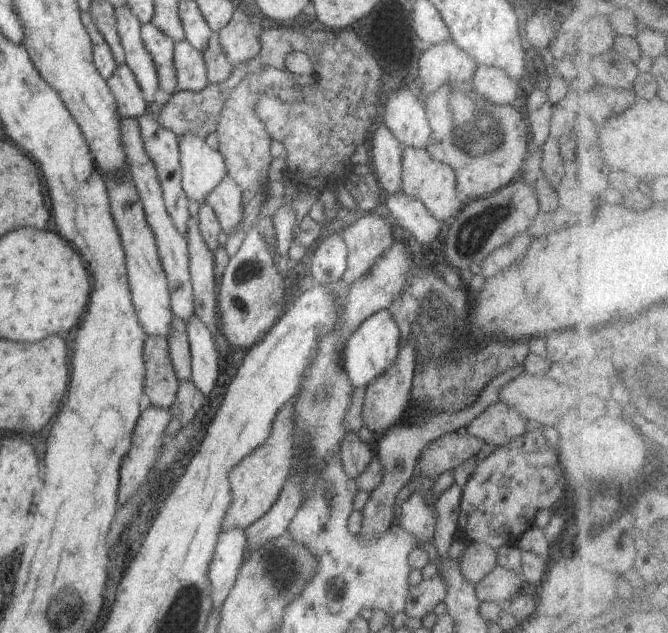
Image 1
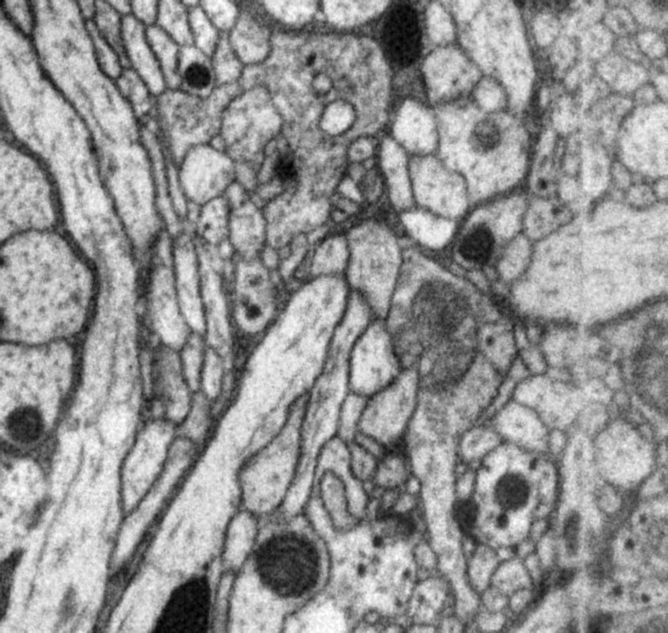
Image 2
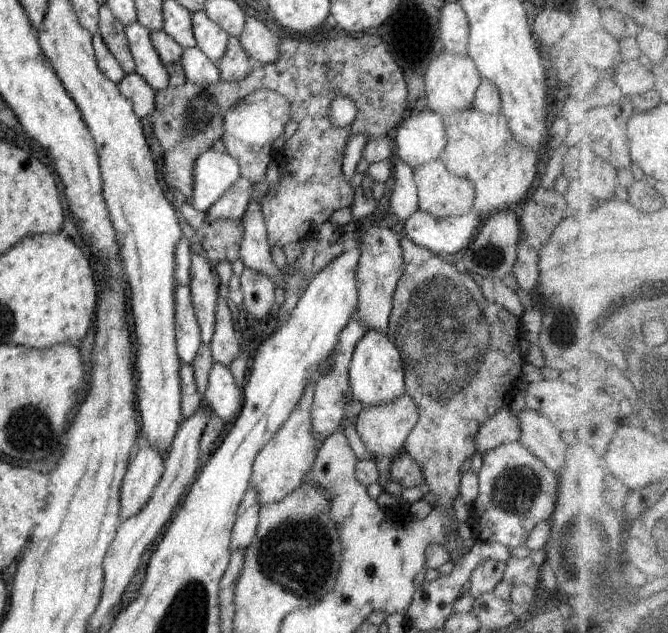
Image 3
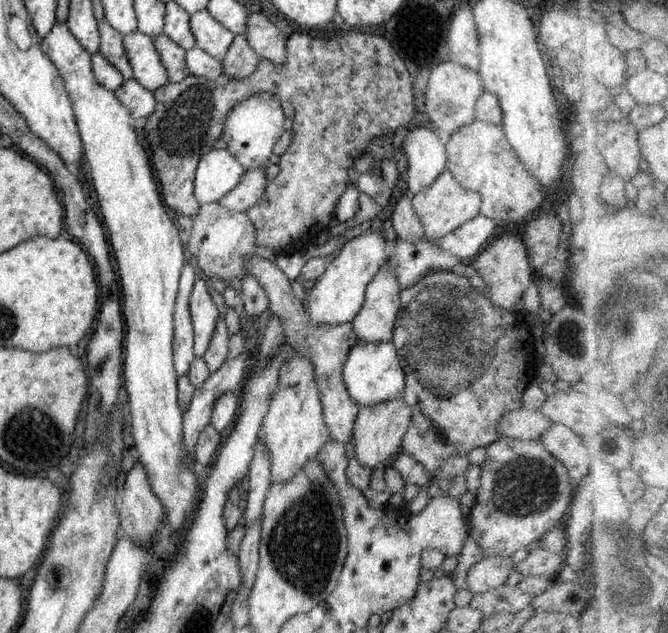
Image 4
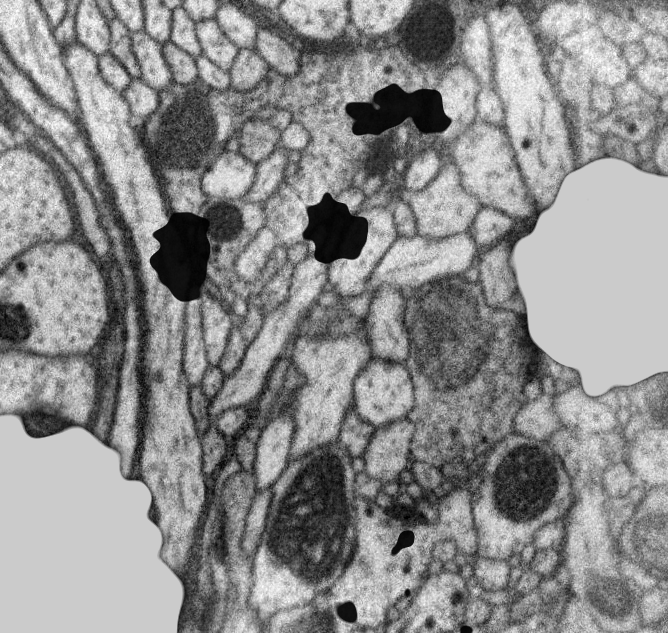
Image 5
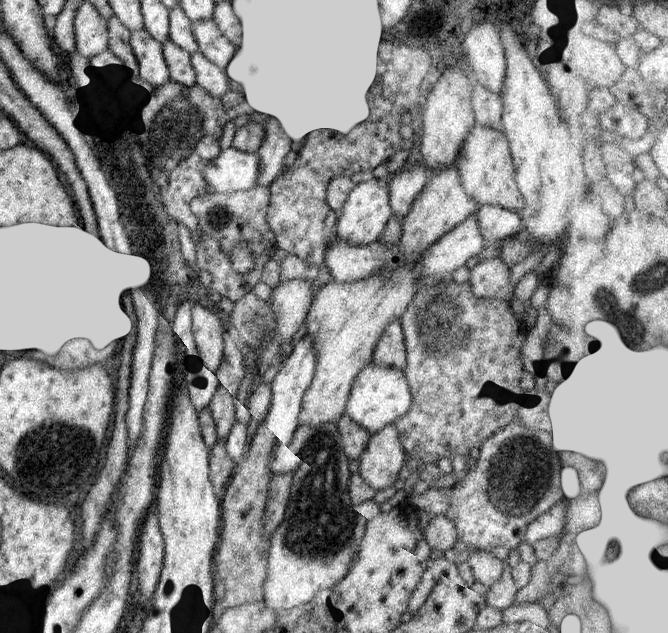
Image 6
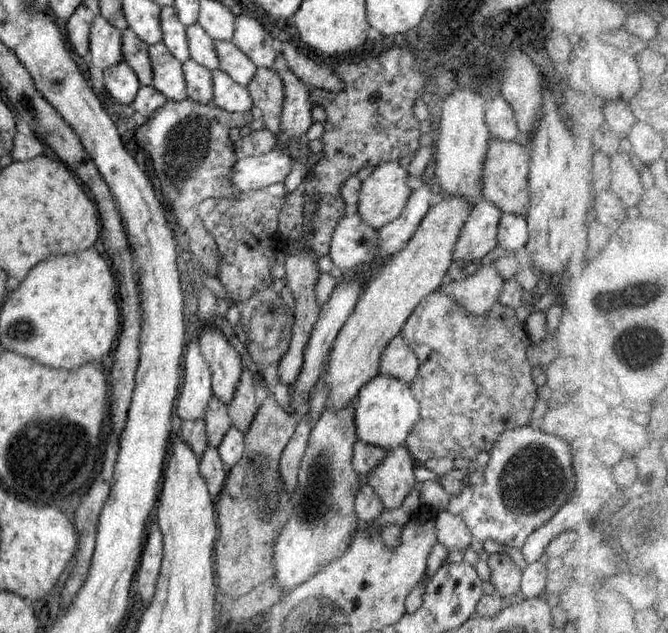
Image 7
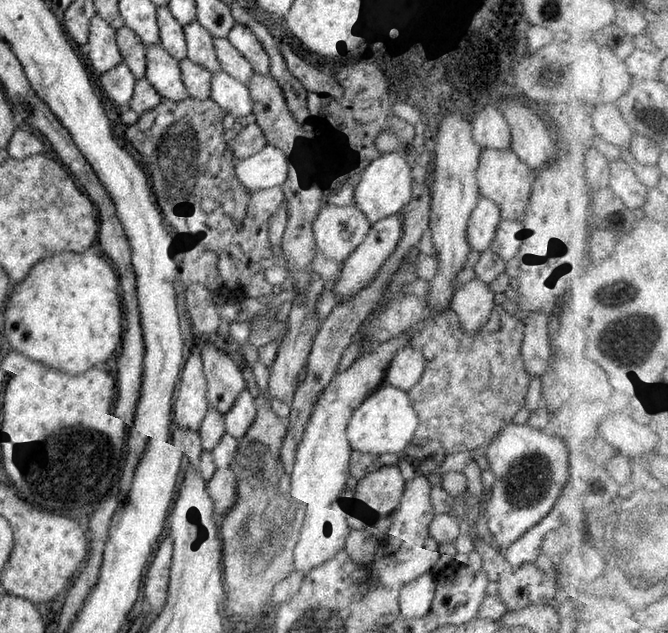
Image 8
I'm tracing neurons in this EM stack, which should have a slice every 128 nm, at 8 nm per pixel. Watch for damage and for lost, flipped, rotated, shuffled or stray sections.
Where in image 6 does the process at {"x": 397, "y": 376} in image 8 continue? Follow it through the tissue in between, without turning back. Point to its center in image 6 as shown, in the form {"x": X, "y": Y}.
{"x": 390, "y": 351}

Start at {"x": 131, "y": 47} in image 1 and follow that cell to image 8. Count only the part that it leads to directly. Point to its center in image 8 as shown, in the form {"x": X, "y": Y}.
{"x": 162, "y": 72}

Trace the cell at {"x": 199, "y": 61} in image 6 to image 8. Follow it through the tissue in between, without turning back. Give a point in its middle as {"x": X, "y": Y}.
{"x": 233, "y": 96}

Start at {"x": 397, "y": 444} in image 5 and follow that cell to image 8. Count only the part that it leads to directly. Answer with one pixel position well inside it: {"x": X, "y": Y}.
{"x": 378, "y": 494}

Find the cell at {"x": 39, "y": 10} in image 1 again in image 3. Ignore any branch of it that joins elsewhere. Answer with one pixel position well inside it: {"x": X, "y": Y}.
{"x": 146, "y": 223}

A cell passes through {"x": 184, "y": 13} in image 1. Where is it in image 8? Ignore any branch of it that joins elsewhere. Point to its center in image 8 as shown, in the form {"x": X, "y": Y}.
{"x": 231, "y": 61}

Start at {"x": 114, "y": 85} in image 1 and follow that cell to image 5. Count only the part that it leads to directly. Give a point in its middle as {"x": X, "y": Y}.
{"x": 143, "y": 100}

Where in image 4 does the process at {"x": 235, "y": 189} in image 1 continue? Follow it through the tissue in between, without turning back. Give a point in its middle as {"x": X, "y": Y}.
{"x": 327, "y": 346}

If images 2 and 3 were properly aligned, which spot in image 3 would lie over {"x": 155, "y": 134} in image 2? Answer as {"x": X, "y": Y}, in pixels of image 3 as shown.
{"x": 155, "y": 134}

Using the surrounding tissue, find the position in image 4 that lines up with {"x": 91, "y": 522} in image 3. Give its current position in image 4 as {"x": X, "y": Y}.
{"x": 96, "y": 524}

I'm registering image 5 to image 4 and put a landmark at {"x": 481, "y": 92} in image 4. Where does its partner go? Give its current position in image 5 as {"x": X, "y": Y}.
{"x": 482, "y": 88}

